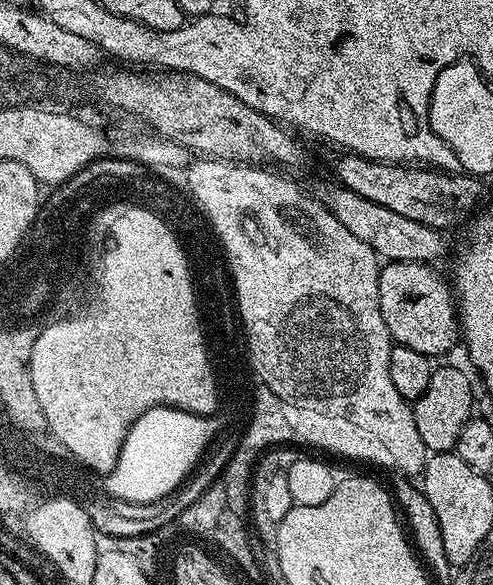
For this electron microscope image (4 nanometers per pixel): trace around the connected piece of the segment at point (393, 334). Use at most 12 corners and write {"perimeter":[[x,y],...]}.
{"perimeter":[[423,261],[380,266],[390,338],[437,359],[459,341],[448,280]]}

